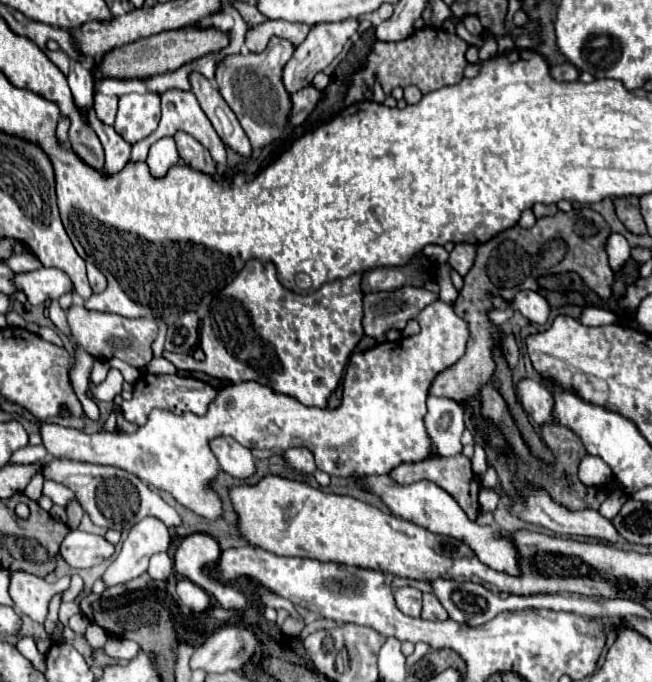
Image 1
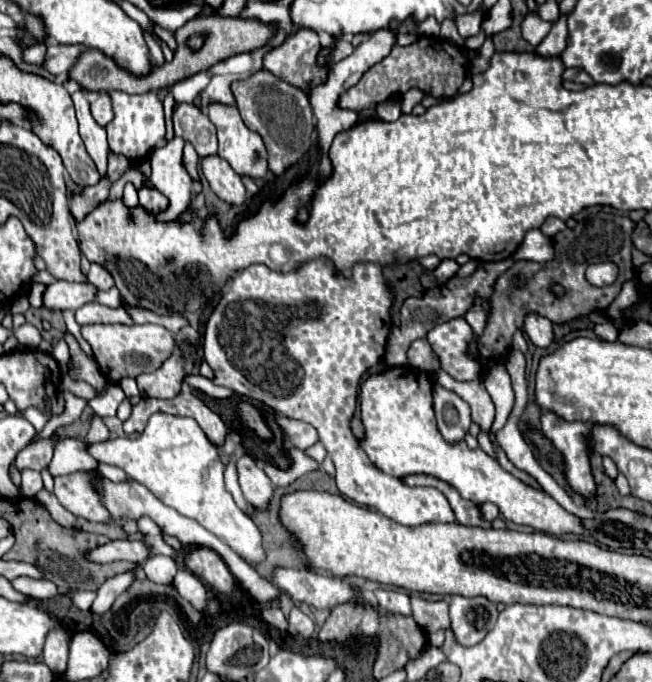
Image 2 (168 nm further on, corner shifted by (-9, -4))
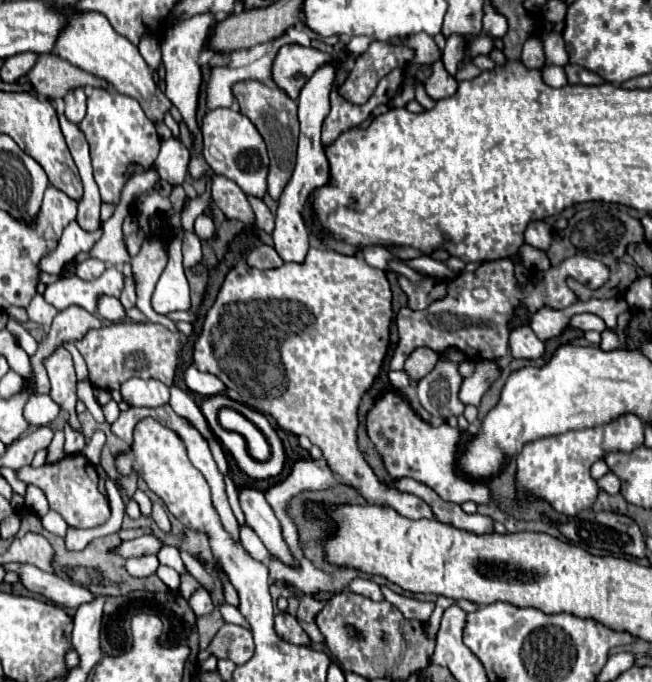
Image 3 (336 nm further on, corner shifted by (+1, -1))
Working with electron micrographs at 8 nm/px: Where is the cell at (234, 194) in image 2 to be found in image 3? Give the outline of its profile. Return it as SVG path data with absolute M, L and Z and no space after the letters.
M212 170L208 172L210 176L210 190L212 190L212 200L214 204L228 216L236 218L244 224L254 224L254 212L246 200L246 194L236 186L236 182L228 180L226 176L214 174Z

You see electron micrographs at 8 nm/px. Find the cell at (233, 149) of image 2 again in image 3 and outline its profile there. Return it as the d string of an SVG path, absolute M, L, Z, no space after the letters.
M216 108L206 112L202 120L202 156L212 172L234 180L246 194L262 198L266 192L268 154L266 144L252 122L232 108Z

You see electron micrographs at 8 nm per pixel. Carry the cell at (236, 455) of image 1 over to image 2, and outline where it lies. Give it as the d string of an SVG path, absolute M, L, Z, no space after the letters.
M242 455L238 459L238 477L240 477L240 489L246 497L246 501L254 507L254 509L268 509L270 499L274 495L274 487L268 479L268 475L264 473L264 469L248 455Z

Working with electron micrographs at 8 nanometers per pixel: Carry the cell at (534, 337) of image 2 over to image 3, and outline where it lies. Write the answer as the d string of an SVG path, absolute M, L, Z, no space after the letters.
M524 324L510 332L510 350L514 358L536 360L544 354L544 342L534 334L528 324Z

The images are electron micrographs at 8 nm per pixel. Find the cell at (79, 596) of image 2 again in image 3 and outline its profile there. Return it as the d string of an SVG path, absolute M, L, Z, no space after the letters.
M8 562L2 564L6 572L16 572L20 576L20 582L34 594L42 594L48 600L52 600L58 606L64 608L78 608L84 602L90 602L94 594L74 582L62 580L56 574L42 572L40 568L24 562Z

